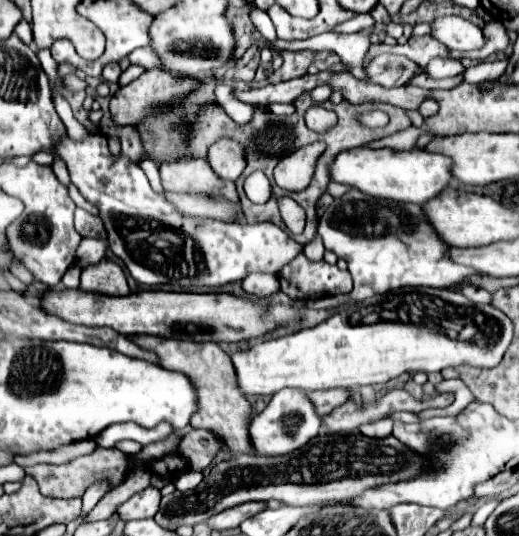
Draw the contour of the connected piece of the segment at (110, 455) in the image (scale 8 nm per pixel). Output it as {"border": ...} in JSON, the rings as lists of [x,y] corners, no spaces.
{"border":[[[96,448],[92,454],[88,456],[80,456],[80,458],[74,458],[66,464],[36,464],[36,466],[30,466],[30,468],[24,468],[26,474],[34,476],[38,486],[40,486],[40,492],[44,496],[56,496],[56,498],[74,498],[74,496],[82,496],[86,492],[86,488],[98,480],[108,480],[111,488],[115,488],[124,482],[124,476],[126,472],[130,470],[130,458],[124,456],[120,450],[116,448]]]}

